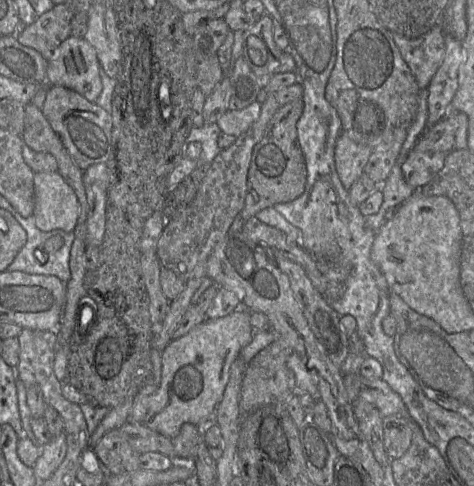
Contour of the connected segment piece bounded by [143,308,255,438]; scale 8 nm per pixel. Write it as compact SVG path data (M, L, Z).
M240 308L224 317L206 319L181 338L172 339L162 351L160 386L153 394L143 398L143 405L146 408L143 424L173 438L177 436L184 423L189 422L203 427L203 431L208 424L215 423L214 413L228 383L231 364L240 355L241 350L252 341L254 333L255 330L250 324L250 311Z

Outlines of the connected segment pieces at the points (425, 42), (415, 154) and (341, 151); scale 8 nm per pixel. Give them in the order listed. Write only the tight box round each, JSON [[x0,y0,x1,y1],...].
[[391,26,445,94],[401,150,448,189],[335,131,373,190]]

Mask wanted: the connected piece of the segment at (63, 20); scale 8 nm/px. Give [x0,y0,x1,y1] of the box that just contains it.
[17,2,75,60]

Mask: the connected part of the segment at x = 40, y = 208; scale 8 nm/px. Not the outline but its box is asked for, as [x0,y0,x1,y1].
[34,172,79,232]

